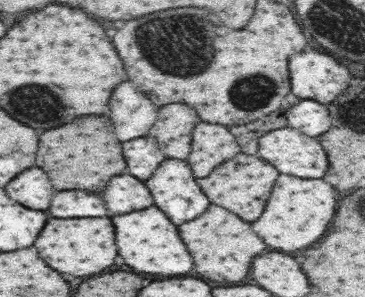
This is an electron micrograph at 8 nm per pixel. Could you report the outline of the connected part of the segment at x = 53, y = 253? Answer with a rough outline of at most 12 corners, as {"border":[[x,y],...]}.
{"border":[[48,219],[34,247],[76,277],[118,255],[110,219]]}

